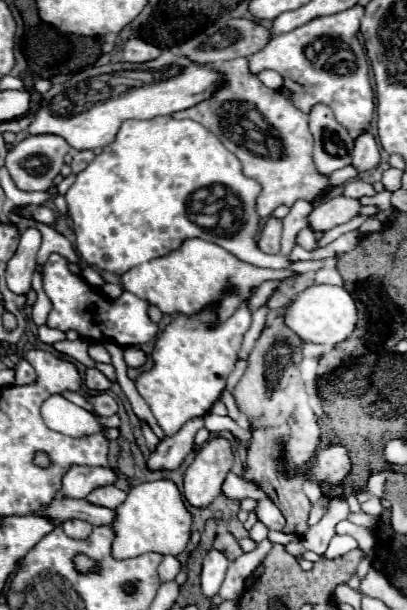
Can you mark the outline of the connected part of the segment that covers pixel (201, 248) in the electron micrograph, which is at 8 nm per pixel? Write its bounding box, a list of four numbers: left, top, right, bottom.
[120,238,278,322]

